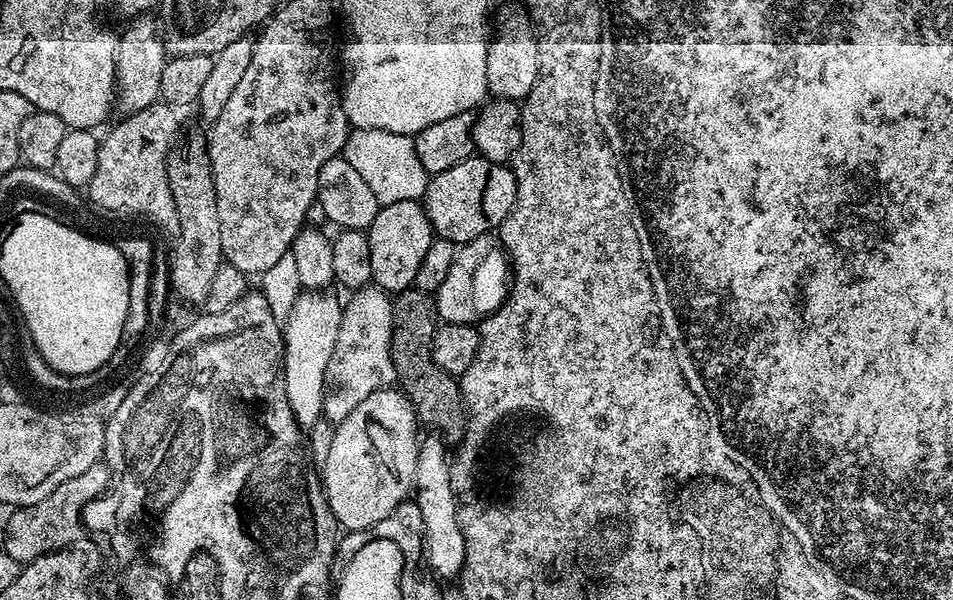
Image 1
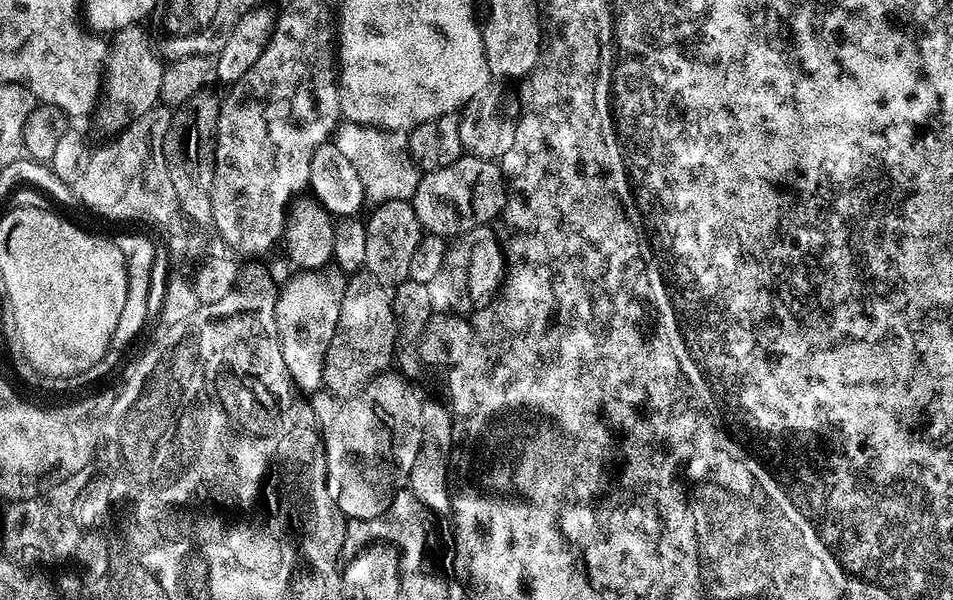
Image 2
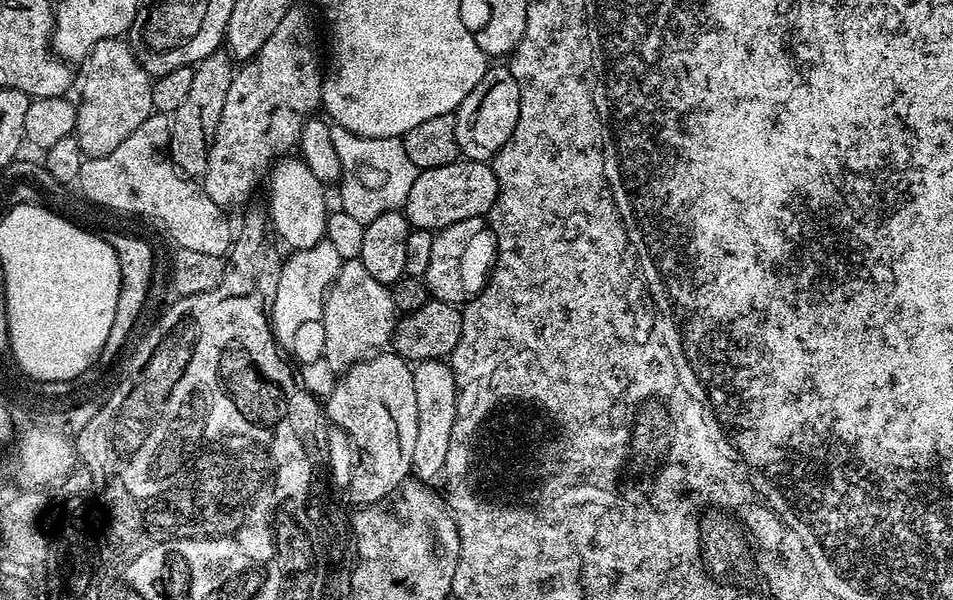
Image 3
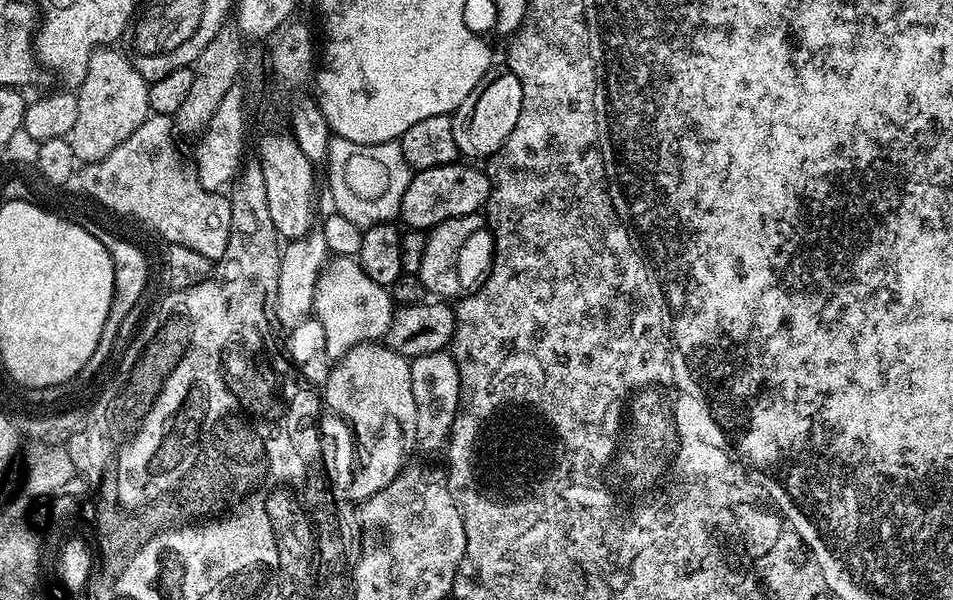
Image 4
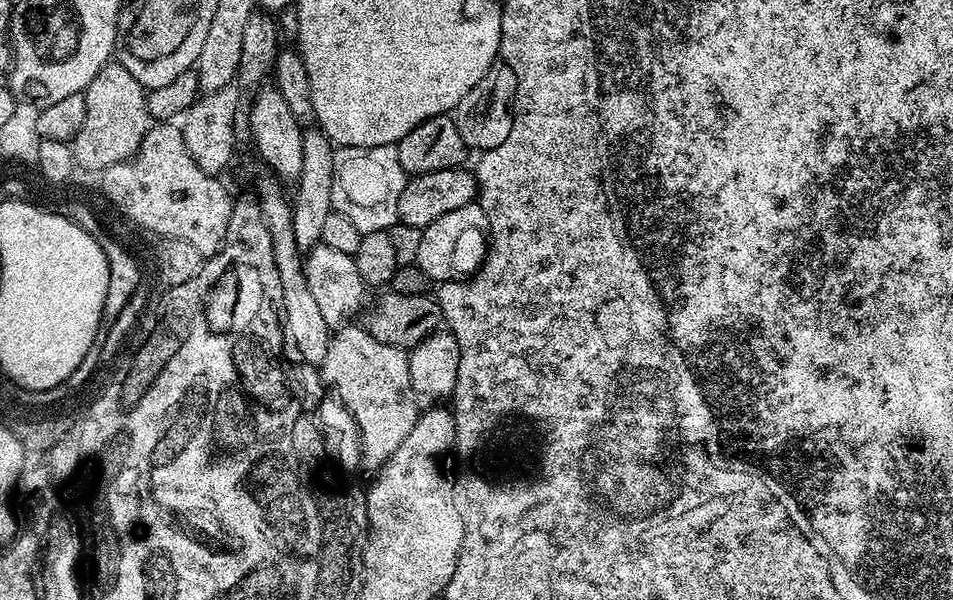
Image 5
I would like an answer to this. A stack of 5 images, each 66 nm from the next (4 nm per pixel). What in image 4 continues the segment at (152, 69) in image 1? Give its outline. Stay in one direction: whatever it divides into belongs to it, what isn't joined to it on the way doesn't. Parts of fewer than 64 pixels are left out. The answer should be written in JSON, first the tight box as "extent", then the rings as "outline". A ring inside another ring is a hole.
{"extent":[67,46,148,164],"outline":[[[112,46],[97,48],[92,53],[88,69],[83,80],[79,81],[76,97],[78,98],[78,119],[68,131],[67,140],[70,150],[74,150],[77,161],[92,164],[95,160],[106,158],[110,150],[122,146],[138,126],[148,119],[148,85],[138,70],[129,62],[123,51]]]}

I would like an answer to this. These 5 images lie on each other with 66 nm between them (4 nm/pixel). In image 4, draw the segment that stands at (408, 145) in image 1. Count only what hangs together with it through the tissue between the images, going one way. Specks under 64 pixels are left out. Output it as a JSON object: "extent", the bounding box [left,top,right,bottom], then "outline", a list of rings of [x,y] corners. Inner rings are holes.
{"extent":[326,135,414,230],"outline":[[[333,135],[328,141],[326,167],[331,207],[342,214],[342,218],[350,218],[350,222],[363,230],[375,224],[387,224],[399,217],[402,194],[406,194],[406,186],[410,186],[414,169],[406,162],[397,141],[359,144]]]}

